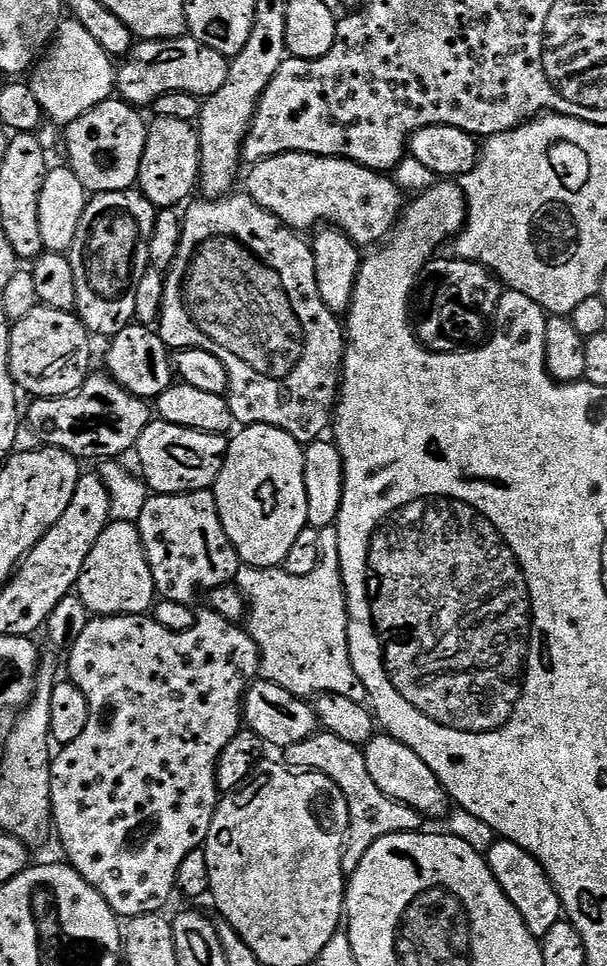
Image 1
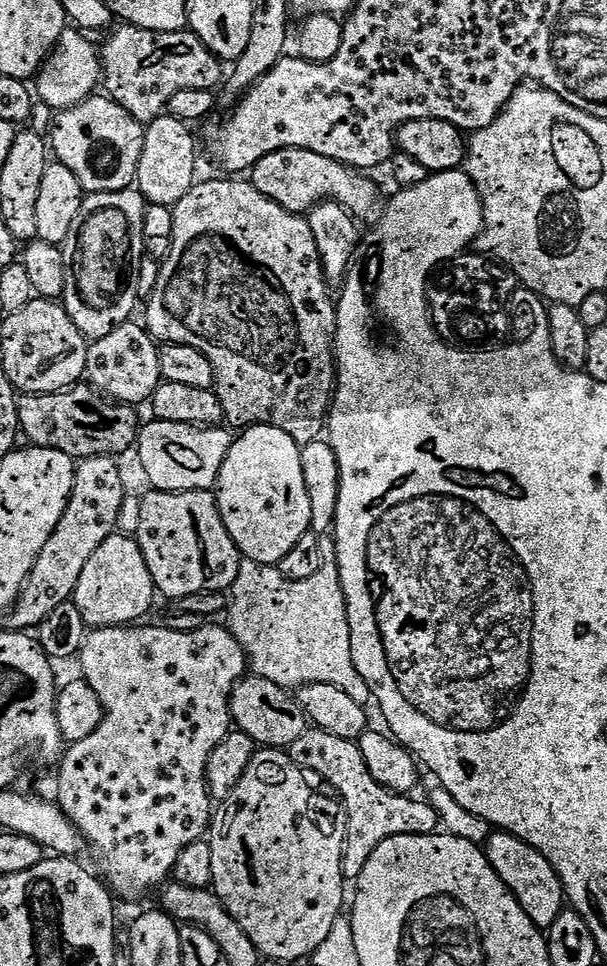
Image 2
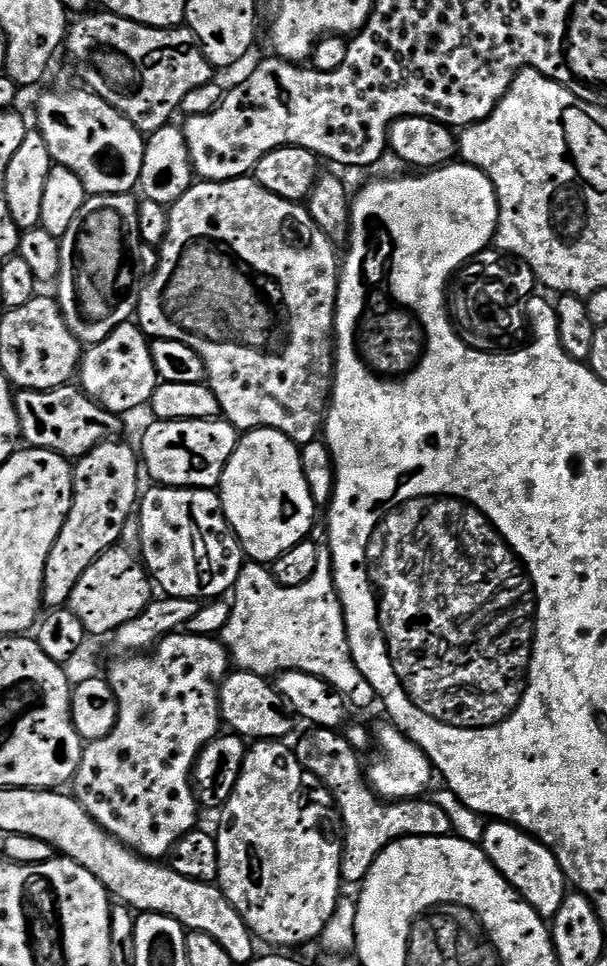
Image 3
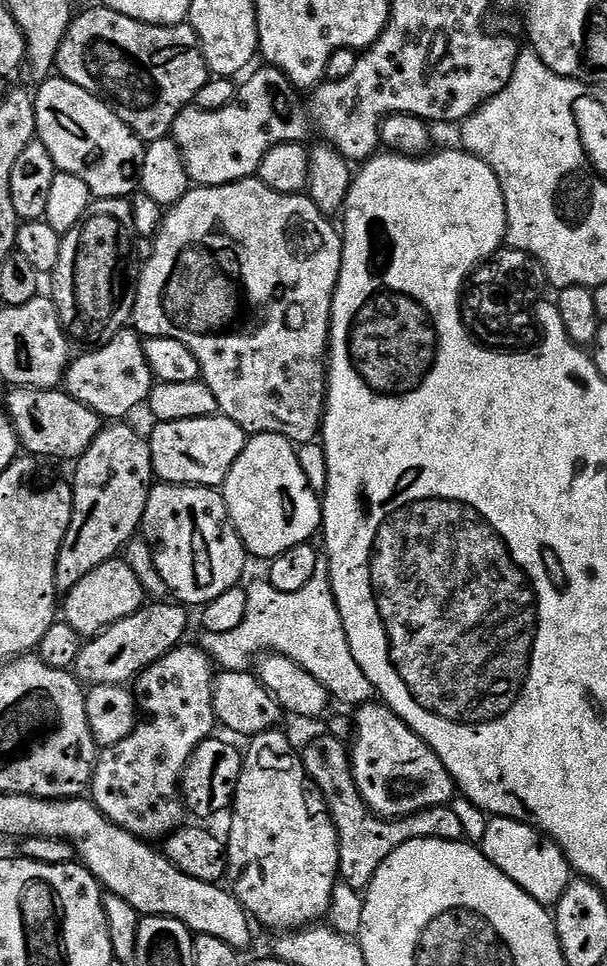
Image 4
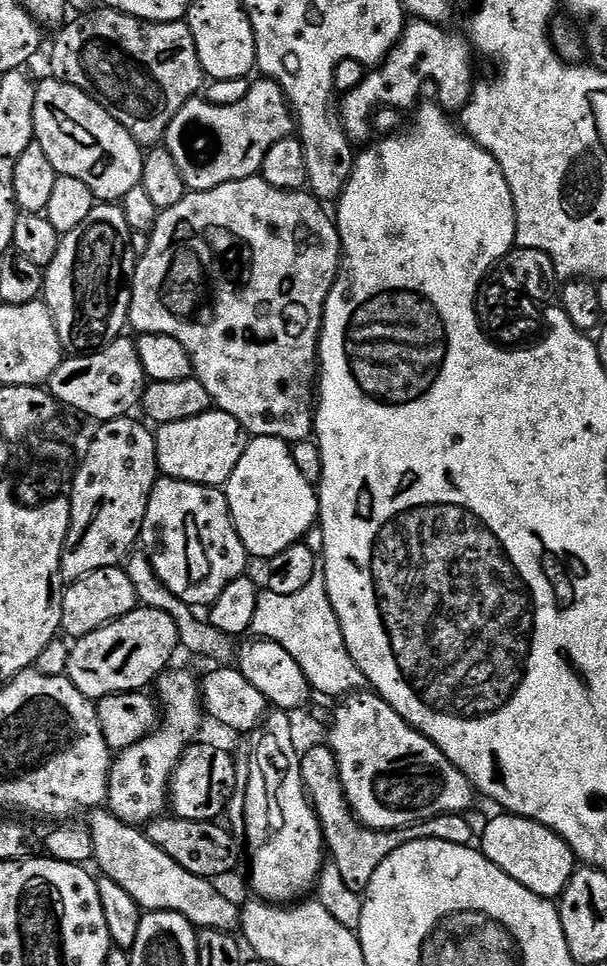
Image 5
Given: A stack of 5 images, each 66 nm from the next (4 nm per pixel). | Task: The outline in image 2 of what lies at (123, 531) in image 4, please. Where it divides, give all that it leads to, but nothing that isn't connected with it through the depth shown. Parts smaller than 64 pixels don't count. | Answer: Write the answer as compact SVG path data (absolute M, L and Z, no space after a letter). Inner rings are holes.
M91 456L89 460L77 463L74 490L62 514L62 522L58 522L58 530L54 530L50 542L42 546L42 554L38 562L34 562L34 570L24 584L20 599L10 609L9 620L6 621L9 629L39 629L40 623L53 610L69 603L78 586L78 578L82 578L86 562L90 562L94 550L98 550L98 546L102 546L102 542L106 542L106 538L117 531L116 523L124 504L126 489L124 476L116 463L110 456Z

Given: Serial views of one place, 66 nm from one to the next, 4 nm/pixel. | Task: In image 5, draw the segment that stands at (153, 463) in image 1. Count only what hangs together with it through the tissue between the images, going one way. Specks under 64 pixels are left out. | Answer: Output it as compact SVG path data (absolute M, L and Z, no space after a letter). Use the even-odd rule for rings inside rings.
M209 410L201 414L201 416L195 416L194 418L186 418L182 422L170 422L169 424L159 425L155 429L154 435L156 437L156 467L161 473L169 480L185 480L191 484L205 484L207 488L220 488L227 485L230 474L234 474L234 466L238 466L238 458L242 458L244 453L244 446L246 443L246 433L244 427L236 421L230 414L219 410Z

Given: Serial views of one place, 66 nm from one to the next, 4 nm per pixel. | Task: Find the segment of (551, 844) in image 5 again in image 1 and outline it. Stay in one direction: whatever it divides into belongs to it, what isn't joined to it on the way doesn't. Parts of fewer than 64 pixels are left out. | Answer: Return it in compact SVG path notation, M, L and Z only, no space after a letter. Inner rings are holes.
M497 839L489 849L486 859L498 886L510 898L514 910L522 914L522 922L526 922L526 930L538 938L550 934L551 928L562 918L560 899L546 874L546 870L522 846L518 846L509 840Z

